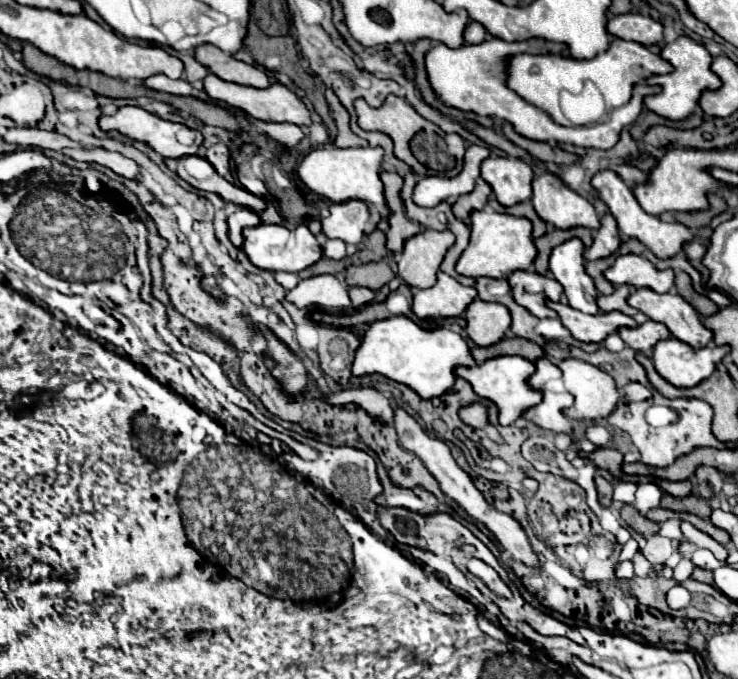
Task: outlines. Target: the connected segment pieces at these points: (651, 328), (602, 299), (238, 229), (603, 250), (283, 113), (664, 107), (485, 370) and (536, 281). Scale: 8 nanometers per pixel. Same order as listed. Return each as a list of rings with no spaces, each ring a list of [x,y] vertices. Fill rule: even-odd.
[[[647,319],[643,325],[639,325],[635,329],[621,327],[619,335],[631,349],[643,351],[643,353],[651,353],[651,349],[655,347],[657,341],[663,341],[663,339],[671,337],[671,331],[663,323]]]
[[[619,285],[613,295],[599,295],[597,305],[601,311],[621,311],[621,313],[633,317],[637,313],[637,309],[629,307],[627,297],[629,297],[629,285]]]
[[[239,207],[235,213],[229,215],[229,237],[235,247],[243,245],[243,229],[245,227],[255,227],[261,223],[261,217],[255,211],[249,211],[247,207]]]
[[[611,213],[601,217],[601,227],[595,235],[595,241],[589,249],[585,249],[585,259],[593,261],[593,259],[601,259],[601,257],[609,257],[613,255],[621,245],[619,239],[619,229],[617,229],[617,221]]]
[[[209,73],[205,79],[205,91],[211,99],[217,99],[217,101],[223,101],[231,107],[237,107],[237,109],[243,109],[247,115],[255,117],[255,119],[261,119],[261,121],[287,121],[287,123],[295,123],[299,127],[309,127],[313,121],[311,121],[311,113],[307,109],[307,105],[303,103],[301,97],[297,97],[297,93],[293,93],[289,87],[281,85],[281,83],[273,83],[269,85],[267,89],[255,89],[255,87],[245,87],[245,85],[237,85],[237,83],[229,83],[229,81],[223,81],[219,79],[217,75]]]
[[[683,35],[683,37],[677,37],[673,43],[667,43],[661,51],[661,57],[665,61],[669,61],[675,71],[669,73],[669,75],[653,75],[647,79],[647,83],[659,83],[661,85],[661,93],[659,95],[651,95],[651,97],[645,97],[645,105],[665,117],[665,119],[671,119],[671,121],[681,121],[685,117],[689,117],[693,113],[693,109],[697,107],[697,101],[699,101],[699,95],[701,91],[705,89],[719,89],[721,87],[721,79],[711,71],[711,53],[705,49],[703,43]]]
[[[495,357],[495,359],[487,359],[485,363],[477,365],[477,367],[457,367],[455,375],[469,381],[473,391],[483,397],[489,399],[497,405],[499,409],[499,423],[501,425],[511,425],[515,423],[519,417],[523,417],[523,413],[527,409],[531,409],[533,405],[541,403],[541,391],[533,389],[529,385],[529,377],[535,373],[535,363],[521,359],[521,357]]]
[[[515,271],[509,275],[509,283],[515,301],[529,311],[533,311],[533,305],[541,305],[543,299],[559,301],[563,295],[561,283],[535,271]]]

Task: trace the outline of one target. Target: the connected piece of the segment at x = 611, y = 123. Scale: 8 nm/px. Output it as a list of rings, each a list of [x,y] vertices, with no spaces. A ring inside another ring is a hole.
[[[490,37],[477,45],[461,45],[457,49],[445,47],[443,43],[435,43],[435,47],[427,53],[425,65],[429,73],[431,87],[435,89],[437,97],[449,105],[457,107],[461,111],[473,111],[477,115],[487,117],[499,117],[515,127],[515,131],[527,139],[533,141],[545,141],[545,143],[571,143],[577,147],[597,147],[597,149],[611,149],[623,131],[623,127],[633,125],[643,109],[643,97],[651,95],[655,89],[647,83],[639,83],[633,89],[633,97],[627,105],[613,109],[609,121],[597,123],[597,125],[585,125],[585,127],[563,127],[555,123],[545,111],[535,107],[533,103],[519,97],[513,89],[507,87],[505,79],[505,65],[509,57],[519,53],[555,53],[555,55],[567,55],[569,47],[565,43],[553,43],[545,39],[527,39],[521,43],[507,43],[503,39]]]

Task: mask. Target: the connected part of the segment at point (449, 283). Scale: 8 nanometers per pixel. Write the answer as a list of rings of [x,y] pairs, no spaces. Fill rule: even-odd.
[[[439,271],[437,283],[433,287],[413,291],[413,311],[419,319],[459,317],[475,297],[475,287],[465,287]]]

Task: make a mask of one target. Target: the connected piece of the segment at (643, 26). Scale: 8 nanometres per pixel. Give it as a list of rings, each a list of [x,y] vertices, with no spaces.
[[[639,13],[615,15],[609,19],[607,29],[611,35],[627,41],[637,41],[645,47],[657,45],[663,41],[663,25],[651,17]]]

